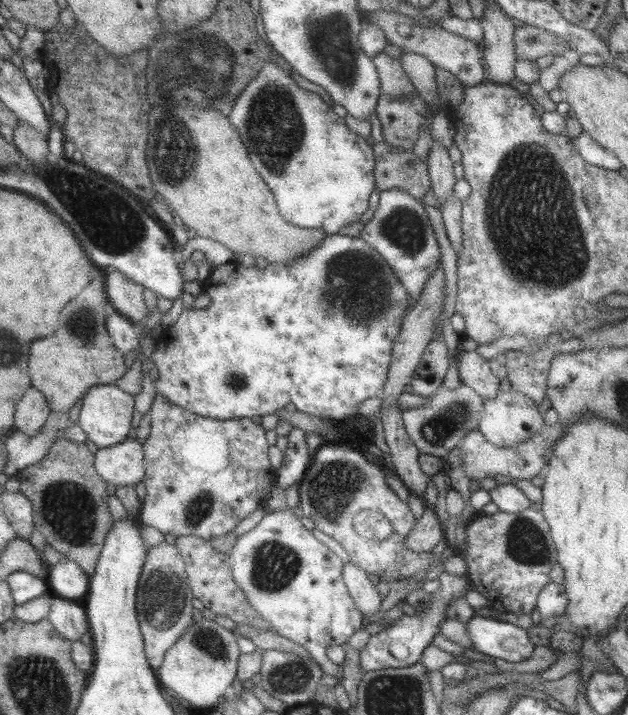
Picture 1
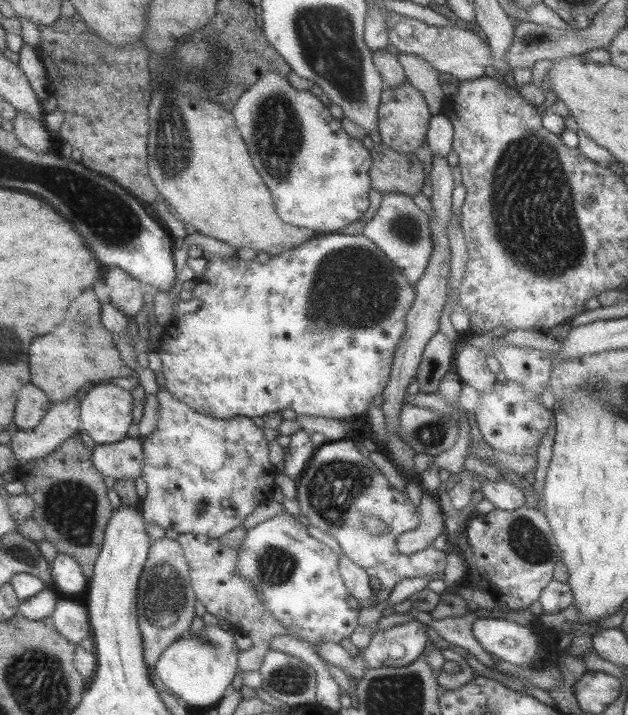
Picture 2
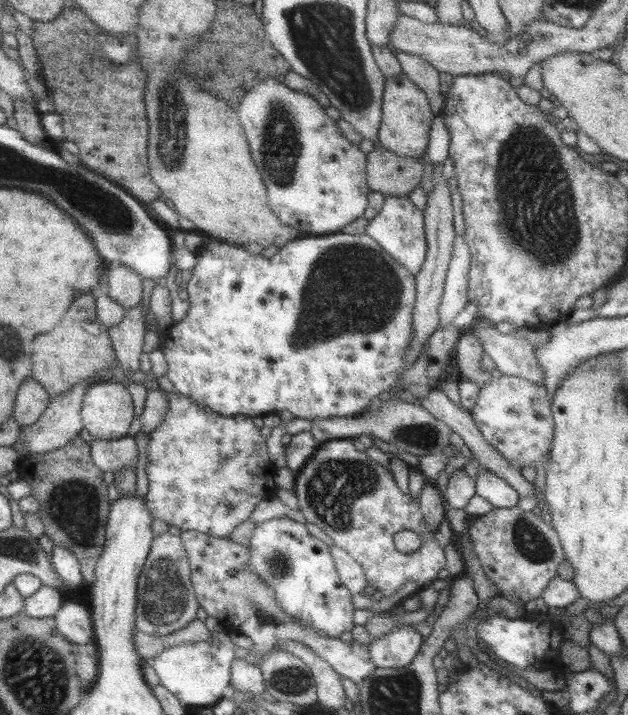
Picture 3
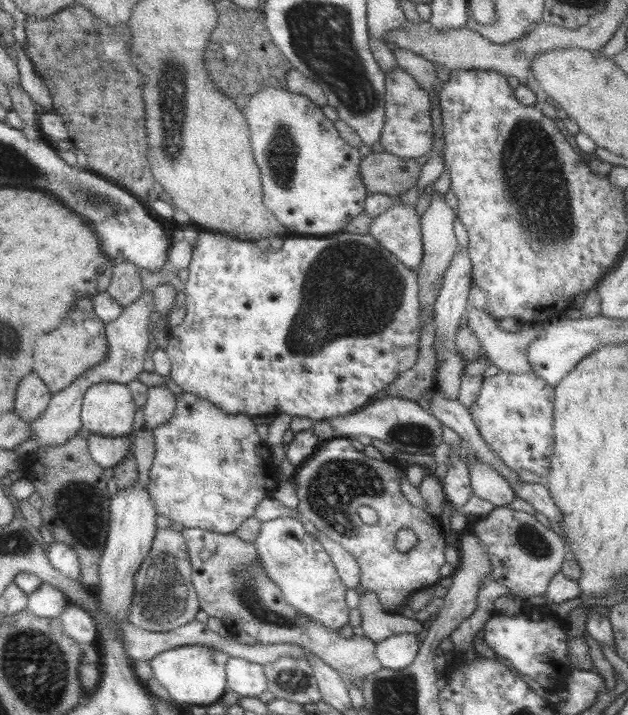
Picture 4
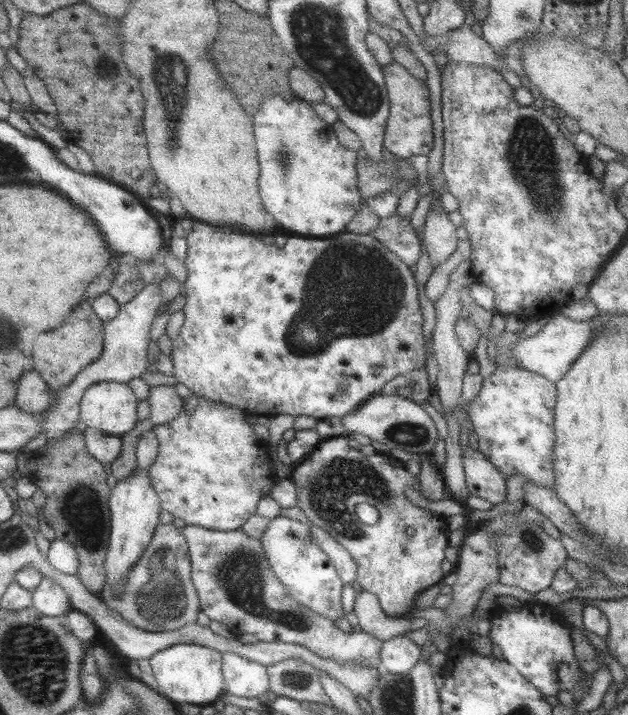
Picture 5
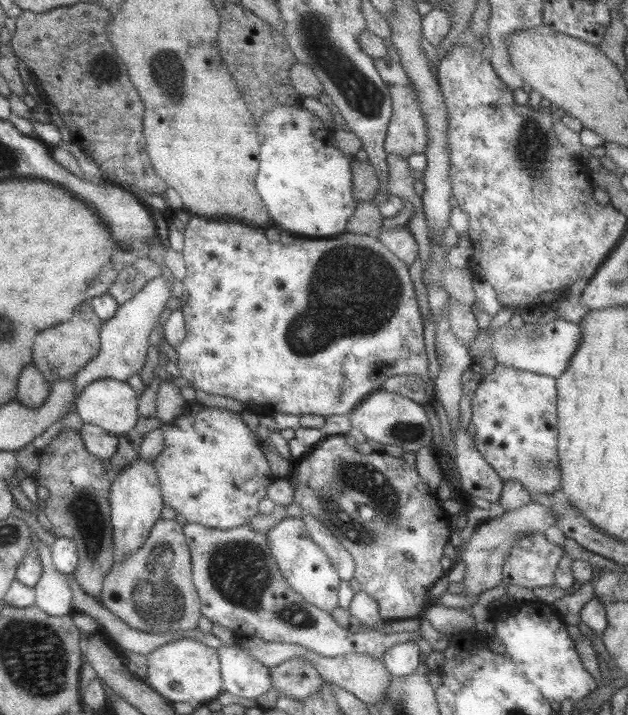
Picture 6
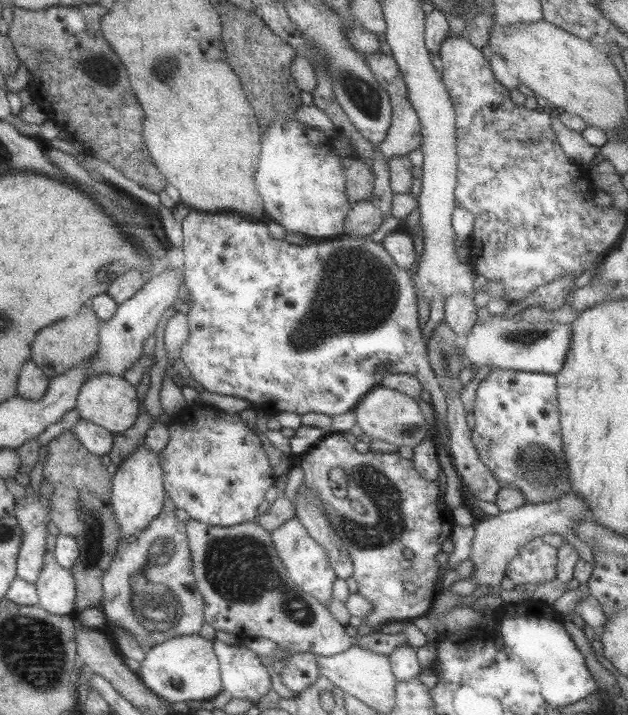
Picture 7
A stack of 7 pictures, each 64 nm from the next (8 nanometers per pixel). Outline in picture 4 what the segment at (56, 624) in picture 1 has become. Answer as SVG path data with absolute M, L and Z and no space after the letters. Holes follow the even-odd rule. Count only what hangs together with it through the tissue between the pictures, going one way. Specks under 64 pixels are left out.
M73 603L65 605L58 617L63 633L75 642L87 646L95 640L96 622L79 606Z

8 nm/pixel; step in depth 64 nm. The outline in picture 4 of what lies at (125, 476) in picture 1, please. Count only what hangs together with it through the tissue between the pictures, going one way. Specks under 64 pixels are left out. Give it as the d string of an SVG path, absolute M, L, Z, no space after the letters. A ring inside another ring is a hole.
M93 434L86 439L90 457L101 467L113 467L129 454L129 439Z

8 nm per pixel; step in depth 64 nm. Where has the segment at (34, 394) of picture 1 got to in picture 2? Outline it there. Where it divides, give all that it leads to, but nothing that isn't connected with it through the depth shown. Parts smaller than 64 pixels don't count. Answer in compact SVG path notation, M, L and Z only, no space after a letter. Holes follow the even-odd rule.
M31 382L23 384L15 402L12 422L20 430L31 431L39 425L51 402L45 393Z

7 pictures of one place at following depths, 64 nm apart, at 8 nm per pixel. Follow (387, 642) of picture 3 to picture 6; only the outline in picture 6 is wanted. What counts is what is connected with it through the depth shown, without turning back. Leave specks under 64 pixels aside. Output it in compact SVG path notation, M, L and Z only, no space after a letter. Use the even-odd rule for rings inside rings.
M413 641L393 644L381 658L384 668L393 676L411 675L419 664L420 650Z

